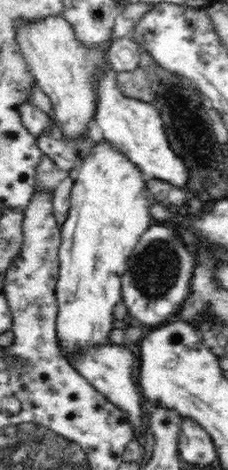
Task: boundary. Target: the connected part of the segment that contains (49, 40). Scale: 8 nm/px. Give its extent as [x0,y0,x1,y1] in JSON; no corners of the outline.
[16,16,105,141]

